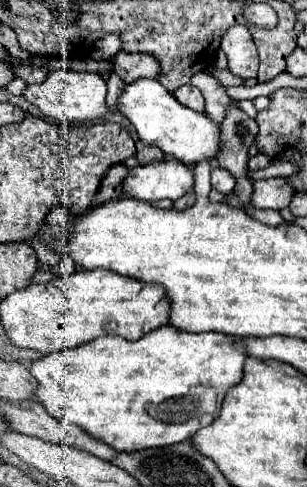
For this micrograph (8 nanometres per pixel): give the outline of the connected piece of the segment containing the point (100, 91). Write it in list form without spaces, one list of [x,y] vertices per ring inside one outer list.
[[[58,70],[48,74],[42,84],[32,84],[22,94],[30,104],[34,104],[44,116],[58,118],[66,122],[86,122],[100,120],[106,116],[106,82],[100,74],[90,72],[74,72],[74,70]]]

